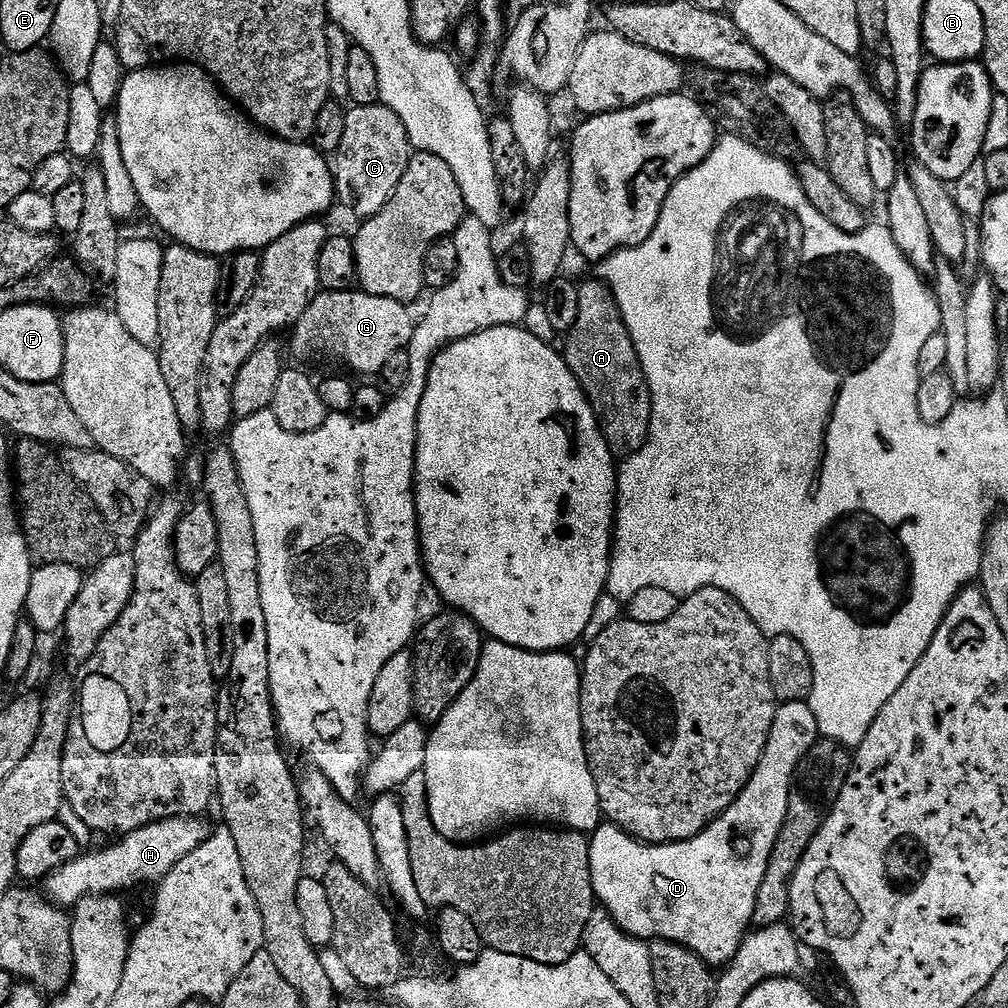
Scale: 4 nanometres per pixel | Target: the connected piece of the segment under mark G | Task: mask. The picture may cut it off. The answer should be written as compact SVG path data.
M363 290L321 291L292 330L296 357L314 360L324 356L344 362L354 371L377 375L391 354L405 351L416 325L411 309L396 299L378 298Z

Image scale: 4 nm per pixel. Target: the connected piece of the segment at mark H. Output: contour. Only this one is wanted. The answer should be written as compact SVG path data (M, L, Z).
M199 816L166 818L127 833L113 848L104 848L101 852L85 851L66 866L48 873L46 895L54 904L75 906L79 900L99 894L123 893L123 888L134 887L136 880L140 884L147 880L162 881L178 866L178 862L182 862L182 858L208 840L210 827L206 821Z

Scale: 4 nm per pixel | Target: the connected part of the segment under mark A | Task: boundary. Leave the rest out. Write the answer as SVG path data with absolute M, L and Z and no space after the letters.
M599 278L578 287L578 322L567 333L564 360L592 403L602 434L613 456L633 456L648 440L652 421L652 395L642 362L612 289Z

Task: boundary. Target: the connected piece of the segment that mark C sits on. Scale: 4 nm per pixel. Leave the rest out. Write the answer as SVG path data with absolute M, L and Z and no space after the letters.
M381 103L349 107L346 130L343 131L341 145L334 153L337 197L345 200L360 218L378 214L378 210L390 202L398 182L402 182L402 174L406 174L406 166L413 154L406 126L394 110Z

